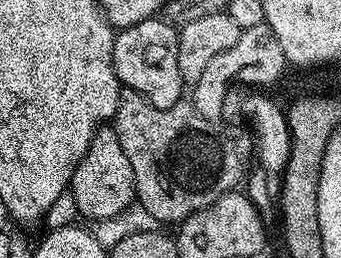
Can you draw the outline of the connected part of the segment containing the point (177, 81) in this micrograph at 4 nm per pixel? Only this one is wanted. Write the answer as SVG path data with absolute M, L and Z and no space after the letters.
M163 18L142 20L128 28L118 29L113 42L113 70L120 85L141 94L158 108L180 103L185 96L185 85L181 70L177 70L178 41L176 25L168 24Z

